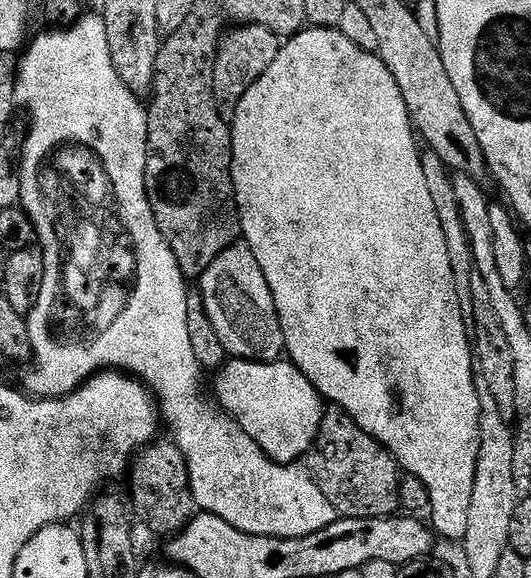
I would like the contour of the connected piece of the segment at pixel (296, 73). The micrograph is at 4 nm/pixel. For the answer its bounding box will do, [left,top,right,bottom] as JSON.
[230,27,480,542]

